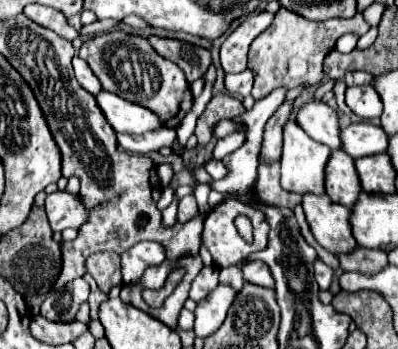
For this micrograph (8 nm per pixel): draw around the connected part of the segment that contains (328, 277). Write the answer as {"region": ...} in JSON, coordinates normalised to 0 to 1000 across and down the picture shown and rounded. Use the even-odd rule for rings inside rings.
{"region":[[[791,748],[791,805],[812,834],[822,834],[837,805],[837,771],[822,765],[812,748]]]}

